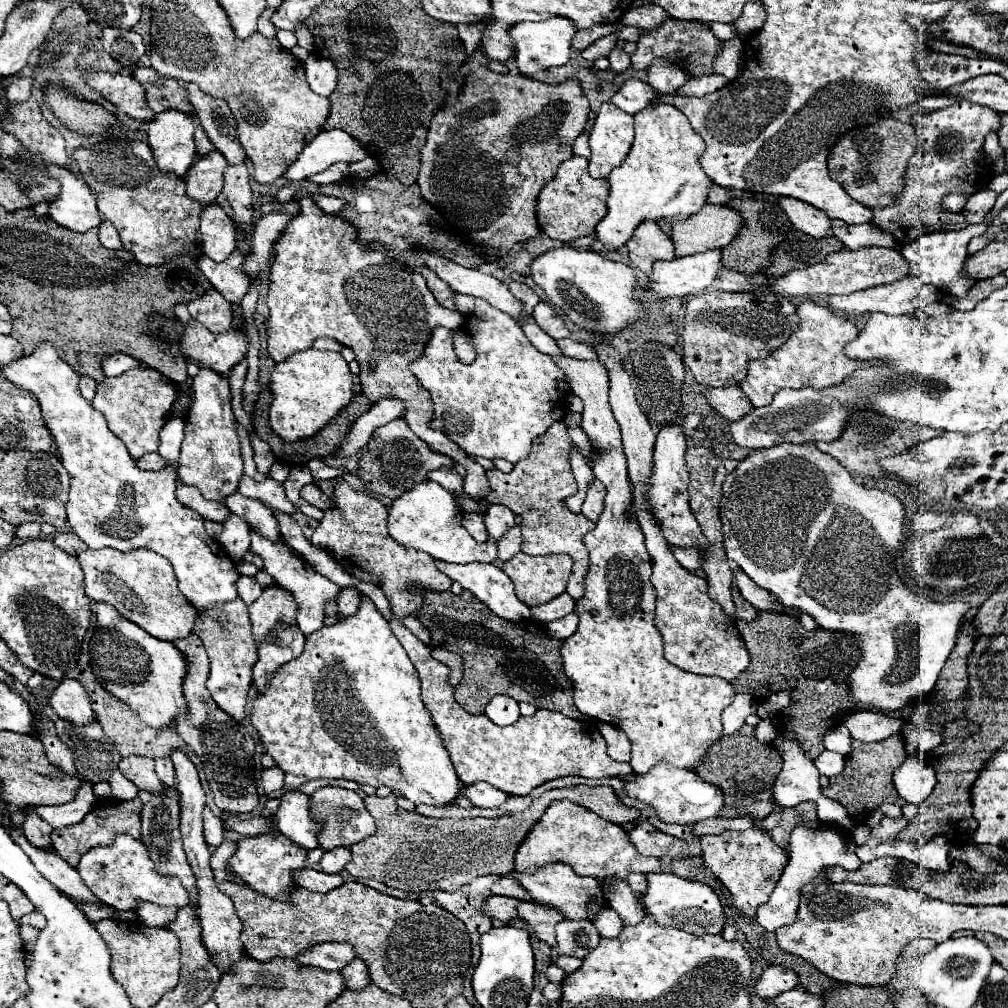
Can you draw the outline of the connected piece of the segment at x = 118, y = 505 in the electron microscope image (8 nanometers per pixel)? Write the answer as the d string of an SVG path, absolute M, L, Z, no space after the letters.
M41 343L31 355L3 367L5 377L19 385L27 387L37 395L37 401L41 405L43 421L47 429L51 431L57 451L61 455L63 467L71 475L71 487L69 487L69 503L67 503L67 521L89 547L117 547L119 551L127 553L133 549L149 549L157 555L171 561L179 591L195 605L195 607L209 607L217 601L233 601L235 599L235 581L237 581L237 569L233 561L223 553L215 539L211 539L205 533L203 517L189 507L183 507L175 499L175 469L179 466L179 454L181 443L184 439L185 420L181 417L168 419L160 431L160 445L158 453L168 458L167 469L161 471L141 471L135 461L129 457L129 451L123 447L123 441L111 435L103 415L95 411L87 399L79 393L79 375L71 369L69 363L65 363L51 343Z

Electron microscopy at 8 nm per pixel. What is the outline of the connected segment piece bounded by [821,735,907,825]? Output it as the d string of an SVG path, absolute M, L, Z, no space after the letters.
M891 735L891 737L877 741L877 743L853 741L851 751L845 755L845 771L837 777L831 777L829 787L823 787L821 793L829 799L839 801L847 809L853 823L859 825L859 823L863 823L865 813L869 813L885 803L893 803L899 807L905 805L905 799L901 799L893 787L893 771L905 759L907 759L907 753L905 753L901 735Z

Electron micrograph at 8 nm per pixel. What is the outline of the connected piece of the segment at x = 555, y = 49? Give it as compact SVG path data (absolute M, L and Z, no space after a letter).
M563 17L547 19L541 23L527 21L527 23L517 23L515 27L511 27L511 37L517 41L519 71L523 71L523 75L531 75L531 73L537 73L539 69L565 65L567 53L571 49L571 39L575 37L575 33L577 33L577 29L573 27L573 23L569 23L569 19L563 19Z

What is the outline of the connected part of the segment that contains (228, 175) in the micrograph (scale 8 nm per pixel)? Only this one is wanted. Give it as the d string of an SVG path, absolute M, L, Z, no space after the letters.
M229 165L225 169L225 187L223 193L229 197L231 207L235 211L235 219L239 219L241 227L245 229L245 233L251 233L251 219L255 215L255 207L253 207L253 193L249 187L249 173L247 173L247 165Z

